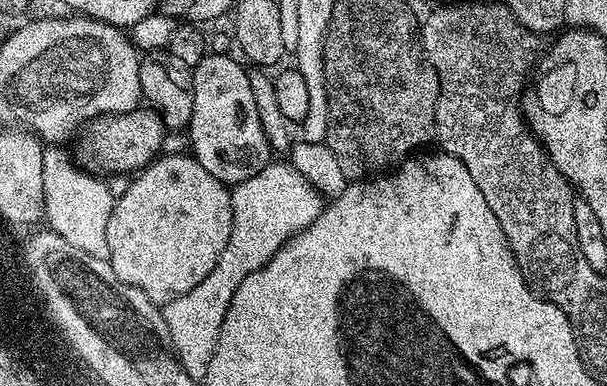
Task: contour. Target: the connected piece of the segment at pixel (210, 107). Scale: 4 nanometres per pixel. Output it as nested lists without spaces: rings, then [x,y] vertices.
[[[208,52],[193,67],[189,80],[193,89],[190,152],[195,161],[228,187],[257,175],[272,160],[273,150],[261,125],[253,87],[249,87],[248,70],[243,70],[227,53]]]

